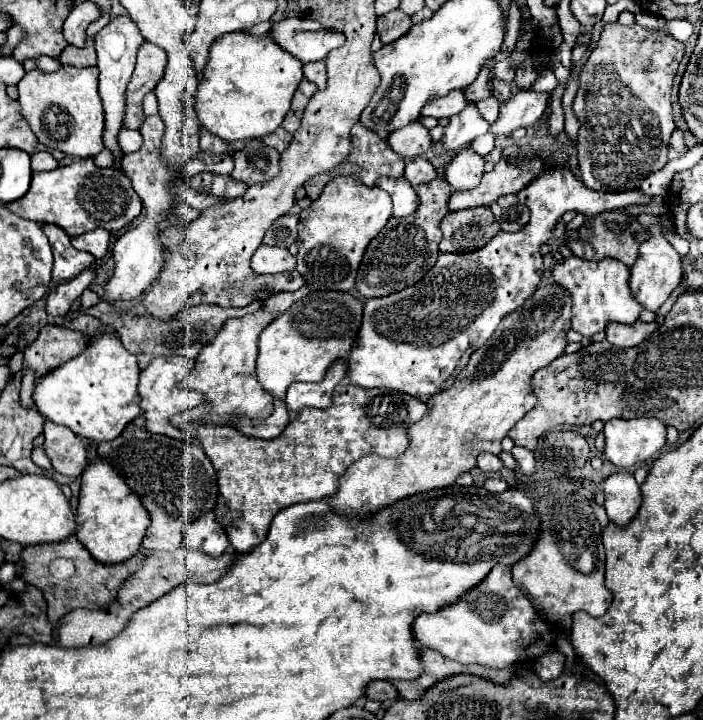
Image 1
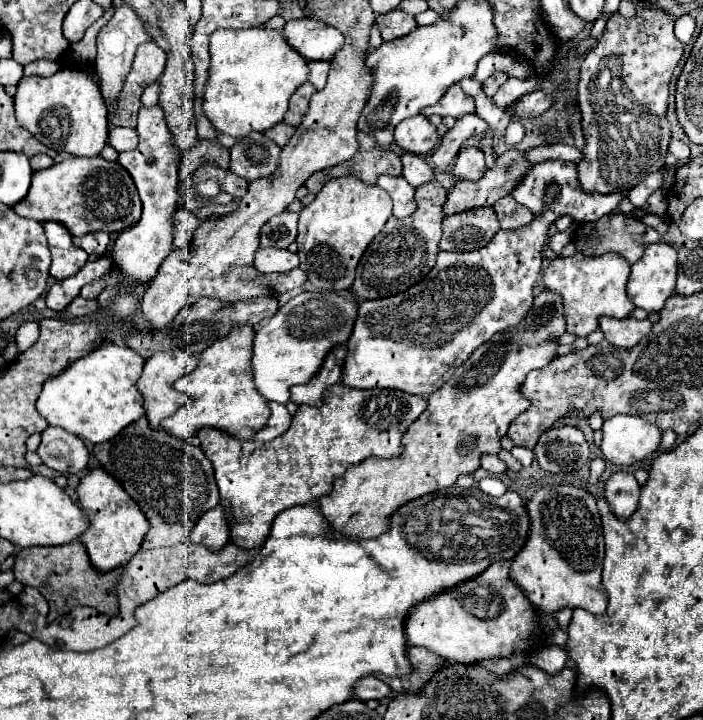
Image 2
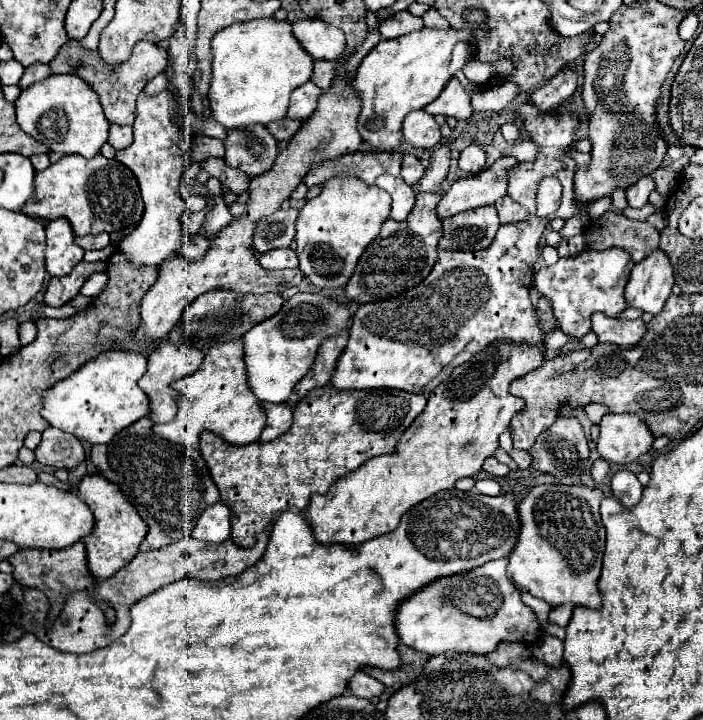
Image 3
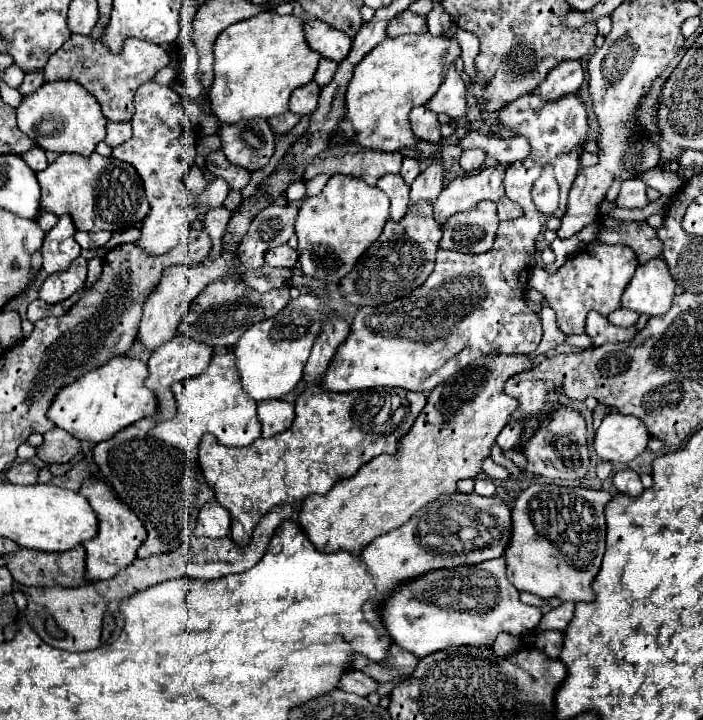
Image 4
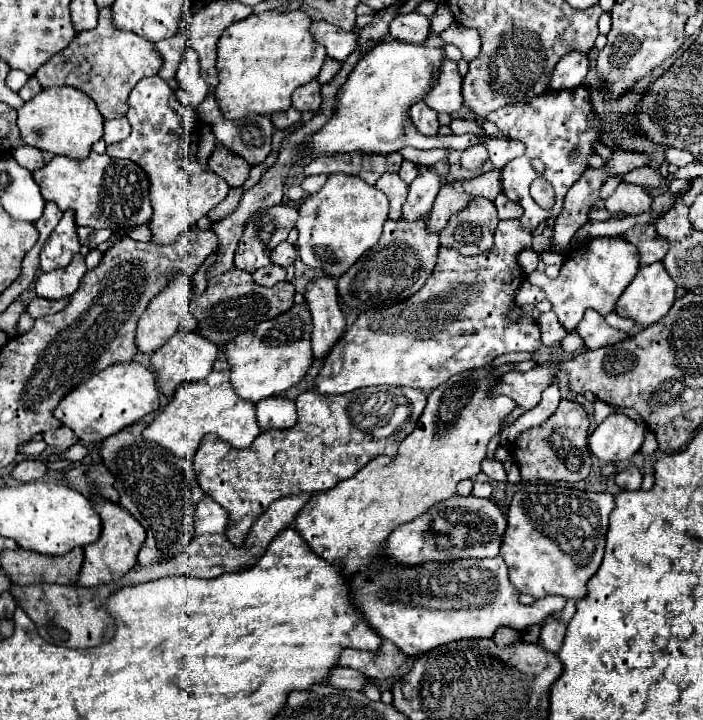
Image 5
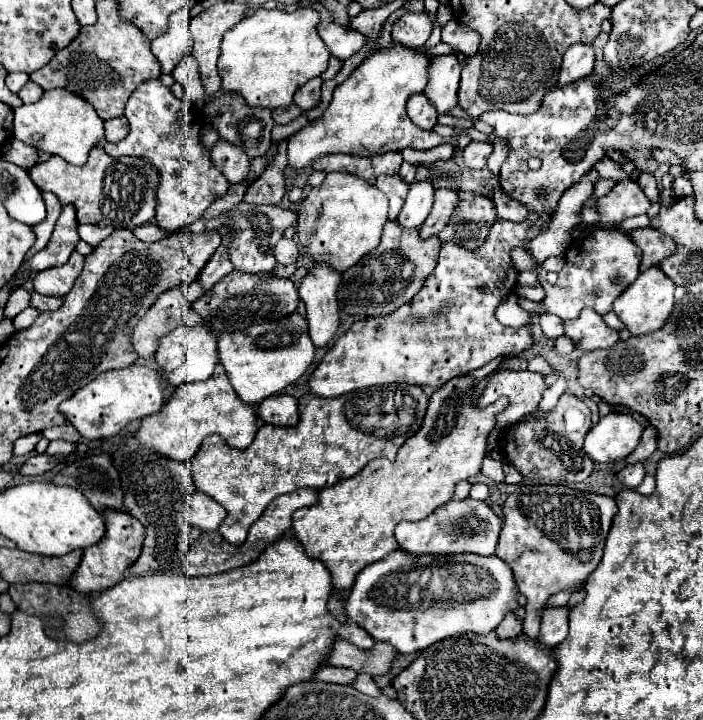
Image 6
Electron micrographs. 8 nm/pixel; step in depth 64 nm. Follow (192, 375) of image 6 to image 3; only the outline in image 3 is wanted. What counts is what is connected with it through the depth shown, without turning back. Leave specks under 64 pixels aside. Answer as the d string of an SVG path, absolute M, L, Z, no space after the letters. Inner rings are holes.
M162 342L158 344L158 348L148 356L148 370L146 374L140 378L140 388L148 394L150 398L150 418L158 424L158 422L170 422L178 412L178 395L171 388L172 382L194 374L200 364L204 362L204 352L200 348L188 346L188 344L170 344L170 342Z

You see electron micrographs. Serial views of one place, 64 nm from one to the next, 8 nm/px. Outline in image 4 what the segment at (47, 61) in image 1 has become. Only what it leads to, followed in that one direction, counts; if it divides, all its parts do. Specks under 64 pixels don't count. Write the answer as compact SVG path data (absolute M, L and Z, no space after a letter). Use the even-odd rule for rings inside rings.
M38 70L38 72L30 72L30 74L26 74L26 78L24 78L24 84L18 88L18 92L20 92L22 96L28 96L28 94L36 92L36 90L38 90L42 84L44 84L42 70Z

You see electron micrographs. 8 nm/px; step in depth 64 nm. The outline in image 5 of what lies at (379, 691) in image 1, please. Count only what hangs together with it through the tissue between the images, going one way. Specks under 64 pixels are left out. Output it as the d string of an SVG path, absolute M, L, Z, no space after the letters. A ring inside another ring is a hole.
M332 668L330 676L326 678L328 684L344 690L360 690L366 676L362 672L356 672L352 668Z

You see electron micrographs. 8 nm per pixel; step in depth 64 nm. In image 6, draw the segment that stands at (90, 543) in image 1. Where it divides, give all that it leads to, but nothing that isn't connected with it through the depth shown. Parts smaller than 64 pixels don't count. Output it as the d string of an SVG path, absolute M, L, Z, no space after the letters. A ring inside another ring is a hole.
M108 512L108 516L104 516L104 522L106 522L104 540L100 540L100 544L96 544L96 546L84 550L82 562L68 582L68 586L80 594L104 592L104 590L116 586L142 552L144 526L134 516L124 514L124 512Z

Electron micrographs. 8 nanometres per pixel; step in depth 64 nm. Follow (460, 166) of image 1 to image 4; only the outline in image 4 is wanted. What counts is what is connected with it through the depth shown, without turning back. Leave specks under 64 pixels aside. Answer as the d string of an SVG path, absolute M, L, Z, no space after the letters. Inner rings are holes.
M464 150L460 156L460 166L468 172L474 172L474 170L482 168L484 158L486 158L484 150Z

